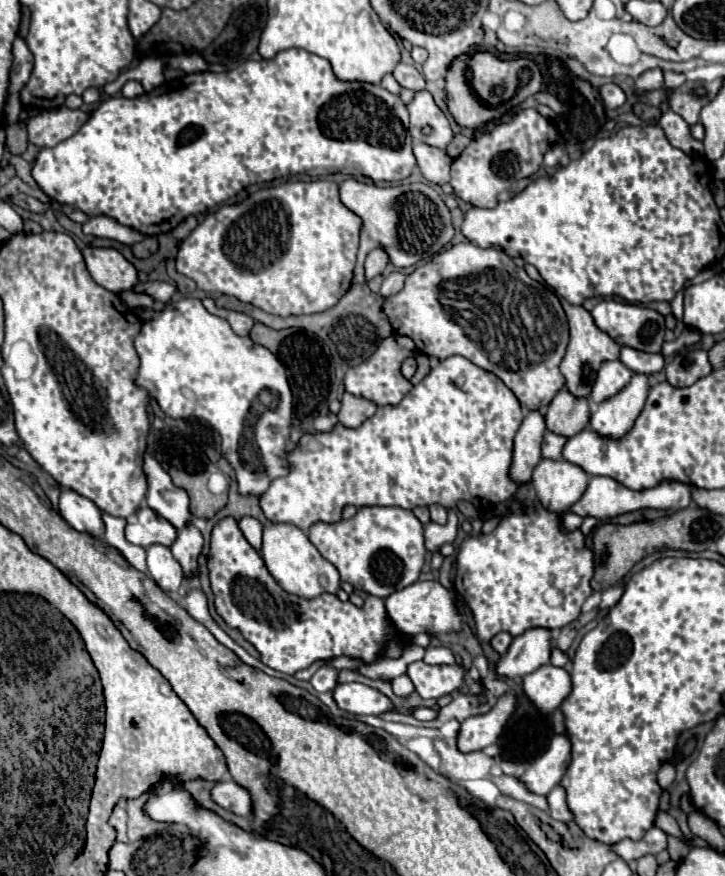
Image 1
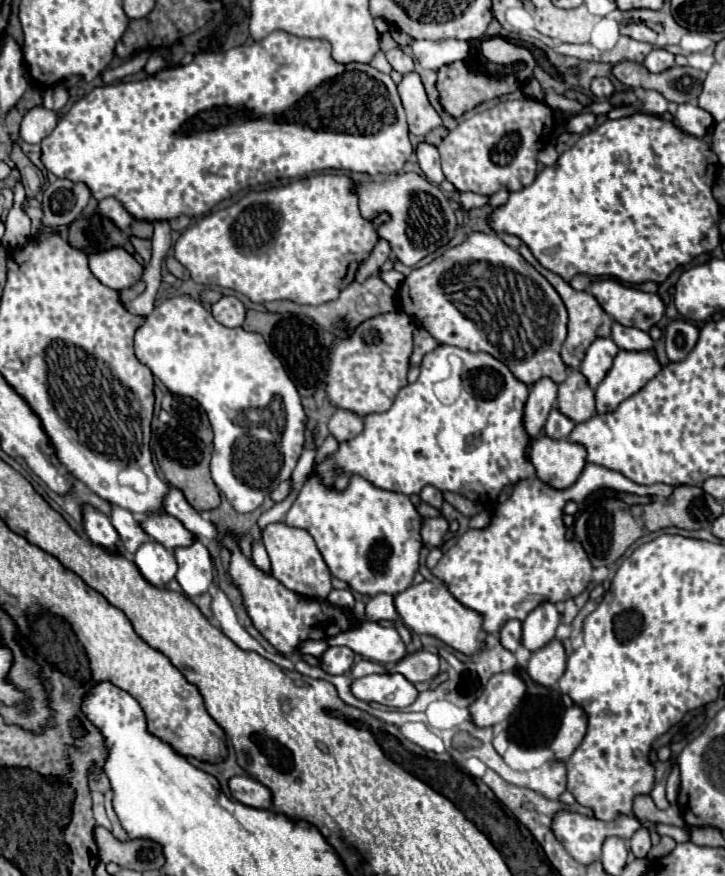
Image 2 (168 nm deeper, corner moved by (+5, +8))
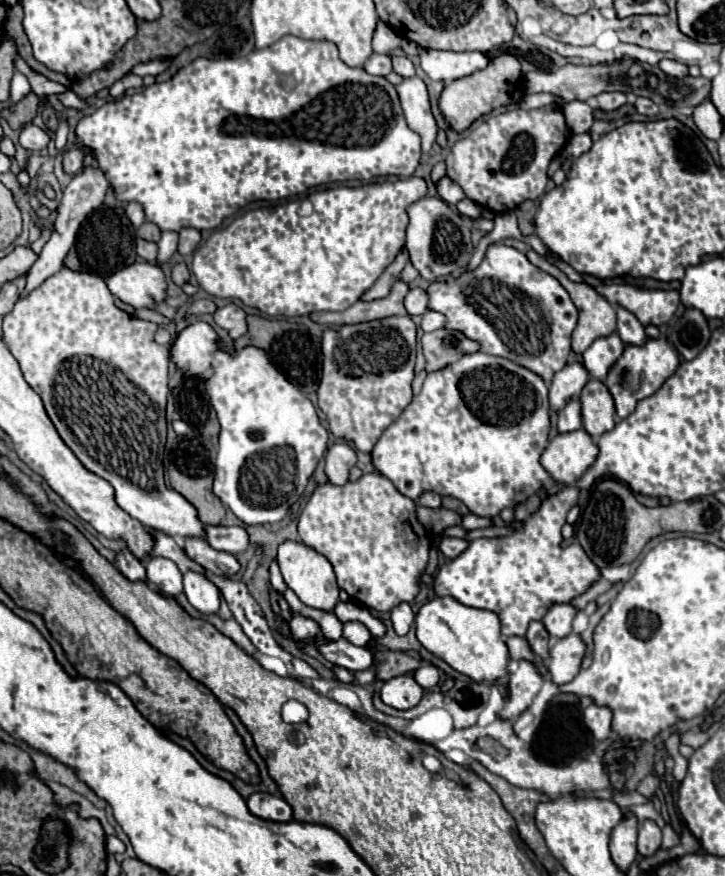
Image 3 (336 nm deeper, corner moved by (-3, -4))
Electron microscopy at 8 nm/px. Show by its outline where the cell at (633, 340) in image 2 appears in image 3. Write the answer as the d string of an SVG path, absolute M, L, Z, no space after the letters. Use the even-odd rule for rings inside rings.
M616 305L616 313L618 313L616 331L622 337L622 341L626 345L642 345L642 341L646 341L646 333L644 333L644 325L636 319L636 315L620 305Z

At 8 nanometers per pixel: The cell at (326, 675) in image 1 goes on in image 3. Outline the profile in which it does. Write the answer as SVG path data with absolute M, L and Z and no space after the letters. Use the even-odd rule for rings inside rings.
M318 635L314 639L314 645L322 653L324 659L348 671L364 671L372 665L372 659L374 659L370 649L352 645L346 637L340 637L338 641L330 641L324 635Z

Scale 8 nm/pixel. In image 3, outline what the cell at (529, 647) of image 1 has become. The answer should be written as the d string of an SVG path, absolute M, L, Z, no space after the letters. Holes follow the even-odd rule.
M558 603L548 609L544 615L544 625L552 637L566 637L572 631L572 621L576 617L578 609L570 603Z

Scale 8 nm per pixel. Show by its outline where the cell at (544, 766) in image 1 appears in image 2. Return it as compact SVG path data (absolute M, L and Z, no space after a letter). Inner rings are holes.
M574 705L564 713L558 733L550 743L550 751L554 753L552 761L566 761L580 745L584 735L586 735L586 715L582 713L582 709Z

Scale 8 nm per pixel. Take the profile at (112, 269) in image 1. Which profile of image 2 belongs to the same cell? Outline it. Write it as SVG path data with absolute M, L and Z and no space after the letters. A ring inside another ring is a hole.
M122 247L88 255L88 265L100 283L116 291L122 291L142 279L142 265Z

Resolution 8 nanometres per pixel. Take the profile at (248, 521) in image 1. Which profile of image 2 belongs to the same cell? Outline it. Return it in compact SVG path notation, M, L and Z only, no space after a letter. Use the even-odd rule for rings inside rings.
M260 541L252 543L252 561L258 565L258 569L262 569L264 573L270 573L270 559L266 557L266 549Z

